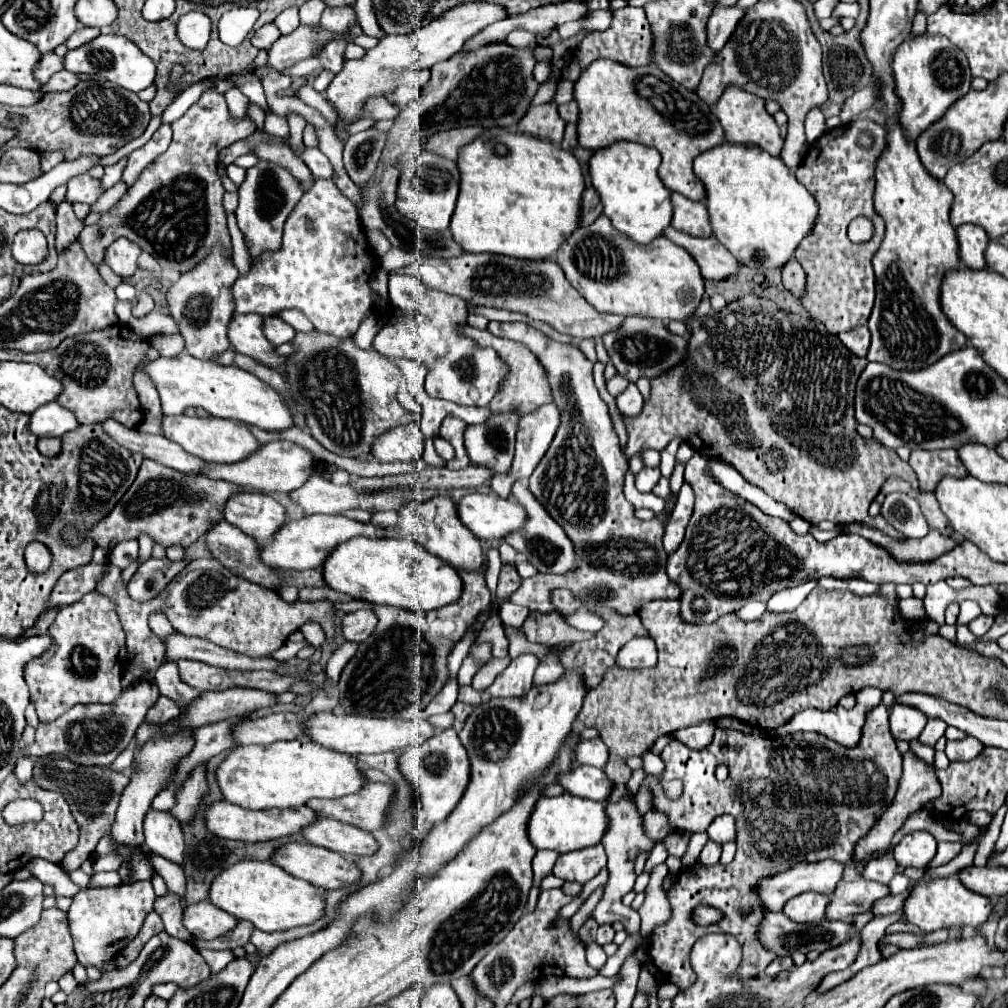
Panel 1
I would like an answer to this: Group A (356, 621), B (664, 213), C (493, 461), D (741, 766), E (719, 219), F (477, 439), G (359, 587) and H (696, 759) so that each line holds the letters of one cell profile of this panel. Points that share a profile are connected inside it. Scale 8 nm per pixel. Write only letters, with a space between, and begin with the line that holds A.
A
B
C F
D H
E
G

